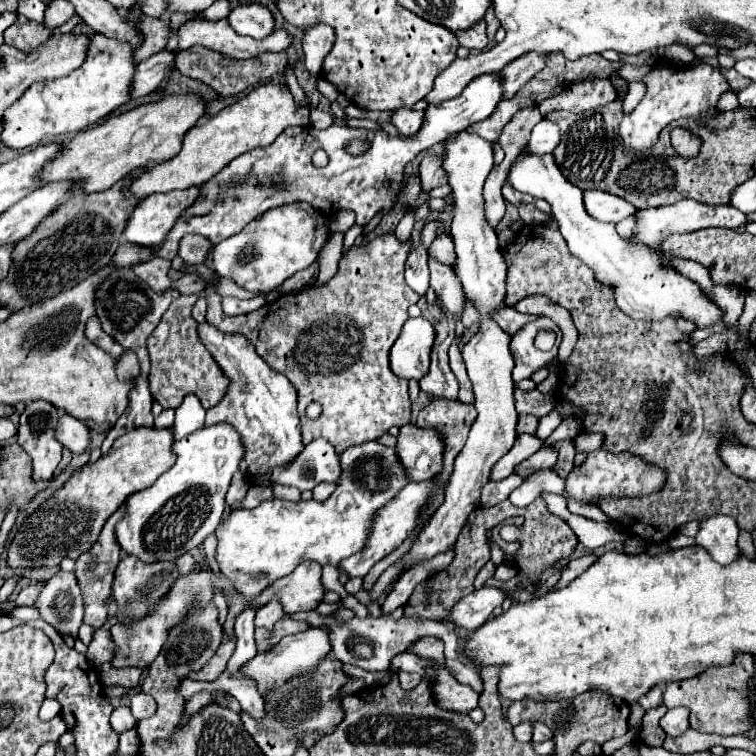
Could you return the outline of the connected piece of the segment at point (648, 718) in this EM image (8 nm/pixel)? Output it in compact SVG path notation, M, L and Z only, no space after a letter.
M659 705L659 707L655 707L655 709L645 713L645 717L643 717L643 729L641 729L641 739L647 745L661 745L663 743L665 733L659 727L659 719L665 715L665 711L667 711L667 707Z

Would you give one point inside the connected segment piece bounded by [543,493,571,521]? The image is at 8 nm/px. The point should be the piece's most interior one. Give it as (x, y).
(557, 504)

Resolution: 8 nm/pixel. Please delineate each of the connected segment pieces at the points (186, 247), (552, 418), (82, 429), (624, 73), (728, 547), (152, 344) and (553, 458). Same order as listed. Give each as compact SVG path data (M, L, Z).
M187 235L181 241L179 247L179 257L187 263L187 265L197 265L197 263L211 263L211 243L201 237L201 235Z
M551 411L551 413L547 413L545 417L541 417L541 421L539 421L539 427L537 427L537 437L539 439L547 439L557 427L559 427L559 423L563 421L563 417L561 415L557 415L557 411Z
M61 415L55 427L55 439L63 447L67 447L71 453L83 453L89 447L89 429L85 427L83 421L71 417L71 415Z
M621 65L619 69L615 69L613 73L615 75L619 75L619 77L625 77L625 81L627 83L631 83L631 81L639 81L643 75L647 75L651 71L651 65L643 65L643 67L639 67L639 65Z
M717 515L701 519L701 529L695 539L697 545L705 547L717 563L729 565L741 553L737 547L737 537L739 537L739 527L735 519L729 515Z
M181 295L171 303L165 311L161 323L155 327L151 337L147 339L147 351L151 353L151 395L153 399L163 405L163 409L177 409L185 395L193 393L199 397L205 409L217 405L227 393L227 377L221 373L219 365L201 343L197 335L197 321L191 317L191 309L199 295Z
M545 445L545 447L541 447L537 453L533 453L531 457L527 457L525 461L521 461L521 463L515 467L515 473L525 479L525 477L529 477L529 475L535 473L535 471L553 469L555 463L557 463L557 451Z

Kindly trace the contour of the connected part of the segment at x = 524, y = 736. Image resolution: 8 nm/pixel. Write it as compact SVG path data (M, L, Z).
M532 720L513 727L513 734L519 742L532 741Z

